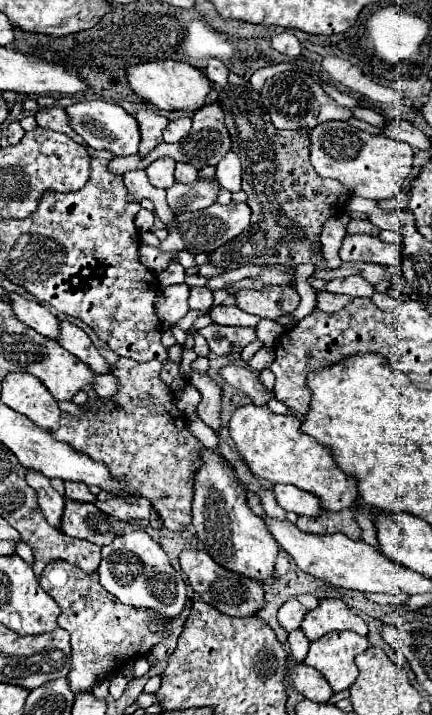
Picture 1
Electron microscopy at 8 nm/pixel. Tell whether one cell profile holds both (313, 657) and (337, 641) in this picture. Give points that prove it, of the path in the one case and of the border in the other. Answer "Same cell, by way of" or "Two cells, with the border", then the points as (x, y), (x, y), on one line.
Same cell, by way of (322, 646)

